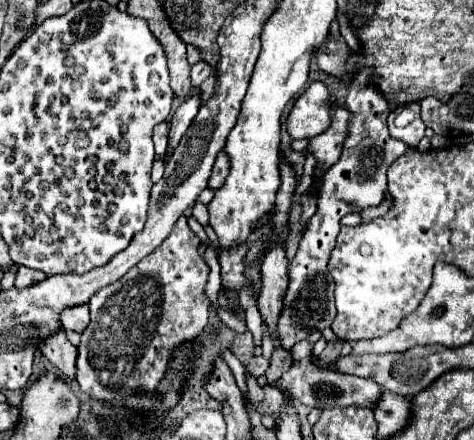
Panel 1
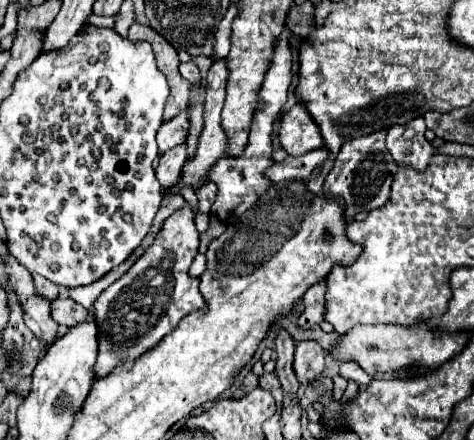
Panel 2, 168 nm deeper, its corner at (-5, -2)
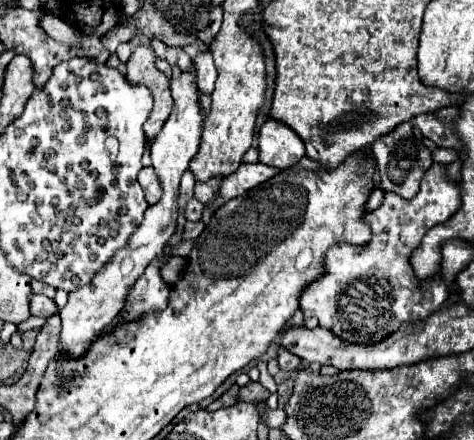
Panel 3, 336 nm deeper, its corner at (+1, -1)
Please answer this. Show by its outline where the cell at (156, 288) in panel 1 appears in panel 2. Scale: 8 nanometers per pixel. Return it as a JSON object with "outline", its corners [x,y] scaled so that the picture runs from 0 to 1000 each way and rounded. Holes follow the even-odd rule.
{"outline":[[[397,466],[371,475],[304,580],[198,684],[194,711],[207,739],[207,820],[198,857],[224,857],[245,830],[274,839],[308,798],[325,793],[401,707],[439,702],[418,648],[422,634],[397,620],[418,580],[418,525]]]}

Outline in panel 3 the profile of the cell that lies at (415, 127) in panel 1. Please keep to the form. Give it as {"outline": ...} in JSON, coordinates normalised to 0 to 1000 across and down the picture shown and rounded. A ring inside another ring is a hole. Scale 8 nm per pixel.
{"outline":[[[865,277],[840,282],[827,300],[819,300],[814,309],[802,309],[781,336],[802,386],[802,432],[840,441],[852,455],[873,450],[886,432],[886,409],[895,391],[911,377],[911,355],[907,355],[907,341],[873,309],[869,282]]]}

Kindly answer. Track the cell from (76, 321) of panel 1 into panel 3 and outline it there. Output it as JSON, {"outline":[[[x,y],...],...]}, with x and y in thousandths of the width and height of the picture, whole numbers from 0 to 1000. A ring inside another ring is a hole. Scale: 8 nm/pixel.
{"outline":[[[68,668],[63,673],[63,714],[101,723],[101,718],[118,714],[118,691],[114,691],[114,682],[105,682],[93,668]]]}

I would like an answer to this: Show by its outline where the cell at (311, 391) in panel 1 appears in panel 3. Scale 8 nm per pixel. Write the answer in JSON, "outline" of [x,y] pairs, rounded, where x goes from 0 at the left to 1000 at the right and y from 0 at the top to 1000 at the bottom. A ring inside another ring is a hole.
{"outline":[[[591,791],[586,795],[586,832],[591,832],[591,841],[629,841],[633,836],[633,814],[620,809],[603,791]]]}

